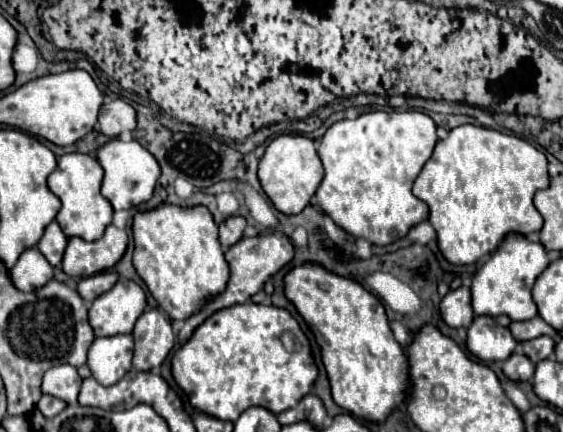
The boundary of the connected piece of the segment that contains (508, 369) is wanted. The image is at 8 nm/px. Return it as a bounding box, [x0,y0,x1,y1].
[502,353,534,383]

